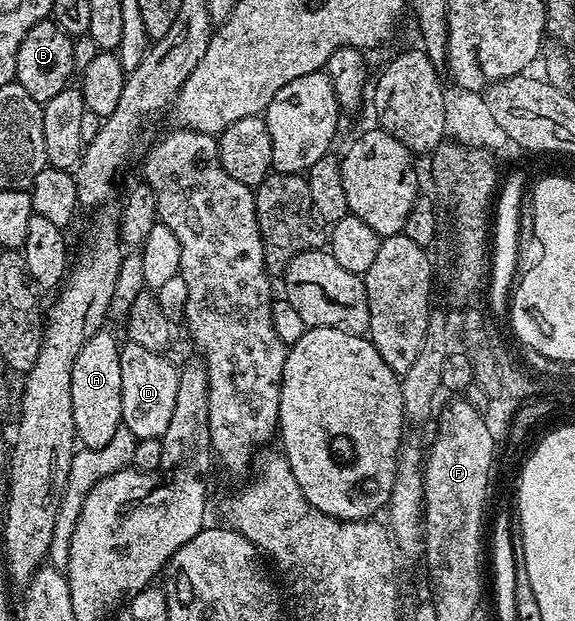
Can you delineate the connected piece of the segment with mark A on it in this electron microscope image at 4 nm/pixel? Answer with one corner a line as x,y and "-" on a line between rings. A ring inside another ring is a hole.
103,328
96,332
96,336
92,336
92,340
88,340
88,344
84,344
84,348
80,348
80,356
76,356
76,364
72,364
72,420
74,421
74,433
77,441
81,443
87,450
95,450
96,448
104,448
104,444
108,444
108,440
112,440
112,436
116,436
119,426
122,425
122,389
120,388
120,342
117,342
112,335
109,334
109,329

